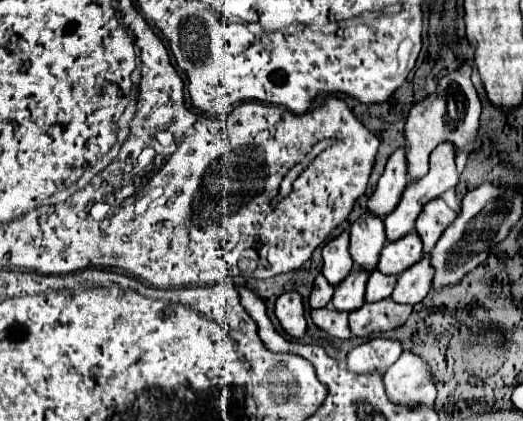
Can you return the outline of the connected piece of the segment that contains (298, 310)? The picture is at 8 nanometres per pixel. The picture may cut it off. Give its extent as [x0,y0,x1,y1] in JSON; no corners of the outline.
[275,291,307,337]

